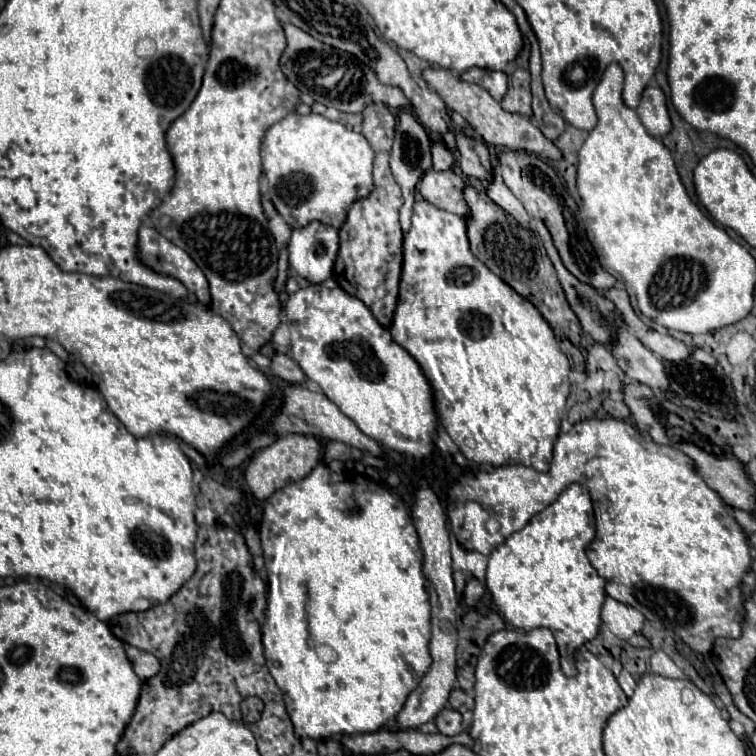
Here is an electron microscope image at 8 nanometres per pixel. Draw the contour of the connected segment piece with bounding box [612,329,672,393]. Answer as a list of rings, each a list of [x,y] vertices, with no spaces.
[[[618,329],[618,343],[614,343],[612,353],[614,353],[620,369],[632,381],[640,381],[652,389],[672,393],[670,379],[664,369],[664,361],[658,355],[654,355],[648,347],[644,347],[626,329]]]

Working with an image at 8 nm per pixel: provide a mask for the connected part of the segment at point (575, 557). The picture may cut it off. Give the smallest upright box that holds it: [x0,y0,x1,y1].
[486,483,606,677]

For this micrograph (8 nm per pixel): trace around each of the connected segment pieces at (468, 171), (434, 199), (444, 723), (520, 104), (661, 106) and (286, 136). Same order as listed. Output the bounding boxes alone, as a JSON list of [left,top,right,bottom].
[[454,131,494,183],[418,169,472,217],[436,707,464,737],[500,69,532,117],[636,87,672,137],[262,115,374,229]]

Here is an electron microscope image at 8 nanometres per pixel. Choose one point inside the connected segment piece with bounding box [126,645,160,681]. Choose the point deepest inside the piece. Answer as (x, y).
(145, 664)

